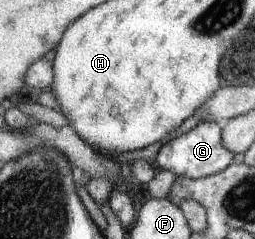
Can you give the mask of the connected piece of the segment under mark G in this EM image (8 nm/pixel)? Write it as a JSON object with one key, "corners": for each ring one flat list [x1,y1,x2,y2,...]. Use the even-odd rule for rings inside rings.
{"corners":[[202,122,188,133,167,141,156,157,158,170,170,171,189,179,206,178,226,170,232,164,234,153,223,145,223,132,216,122]]}

